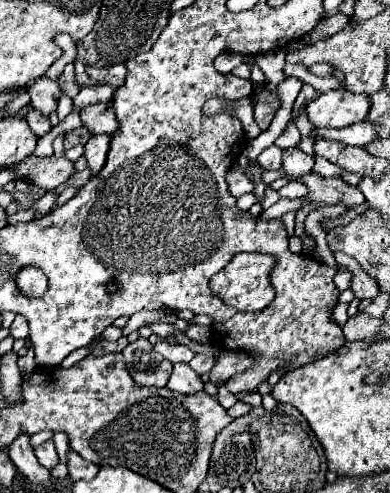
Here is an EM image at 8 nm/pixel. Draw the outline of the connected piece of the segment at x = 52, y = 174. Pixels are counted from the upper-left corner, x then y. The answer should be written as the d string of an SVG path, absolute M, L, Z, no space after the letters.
M29 156L21 162L15 162L11 170L15 172L15 180L27 180L49 192L55 190L73 174L73 162L55 156L47 156L47 158Z

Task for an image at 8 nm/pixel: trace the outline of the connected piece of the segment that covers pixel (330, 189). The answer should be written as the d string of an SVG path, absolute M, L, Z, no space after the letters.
M307 174L307 178L301 180L308 188L308 194L304 199L315 204L321 204L319 208L343 204L345 208L355 208L365 202L363 194L345 184L341 178L323 178L319 174Z

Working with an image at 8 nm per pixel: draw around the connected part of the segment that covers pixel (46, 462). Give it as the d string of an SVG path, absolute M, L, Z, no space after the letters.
M47 440L47 442L43 442L41 446L37 446L35 456L37 456L39 464L45 466L47 470L53 470L53 468L59 464L59 456L57 456L57 450L55 450L53 440Z

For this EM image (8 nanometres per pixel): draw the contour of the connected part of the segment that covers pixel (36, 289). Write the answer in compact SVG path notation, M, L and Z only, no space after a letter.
M23 268L17 274L17 286L25 296L39 298L43 292L47 292L47 276L39 268Z

